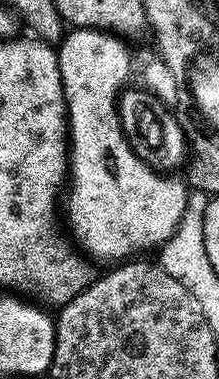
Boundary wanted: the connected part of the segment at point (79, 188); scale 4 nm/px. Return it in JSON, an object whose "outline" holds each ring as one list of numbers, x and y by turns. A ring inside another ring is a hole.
{"outline":[[75,28,64,33,57,46,69,119,69,185,65,190,65,226,71,229,70,237,74,245,96,263,119,264,142,255,139,254,142,250,161,247,175,233,185,212,189,193,188,184,182,177,152,170,138,158,123,134,119,119,119,95,124,93,126,86,123,85,131,78,131,50,126,45,130,46,118,34]]}

